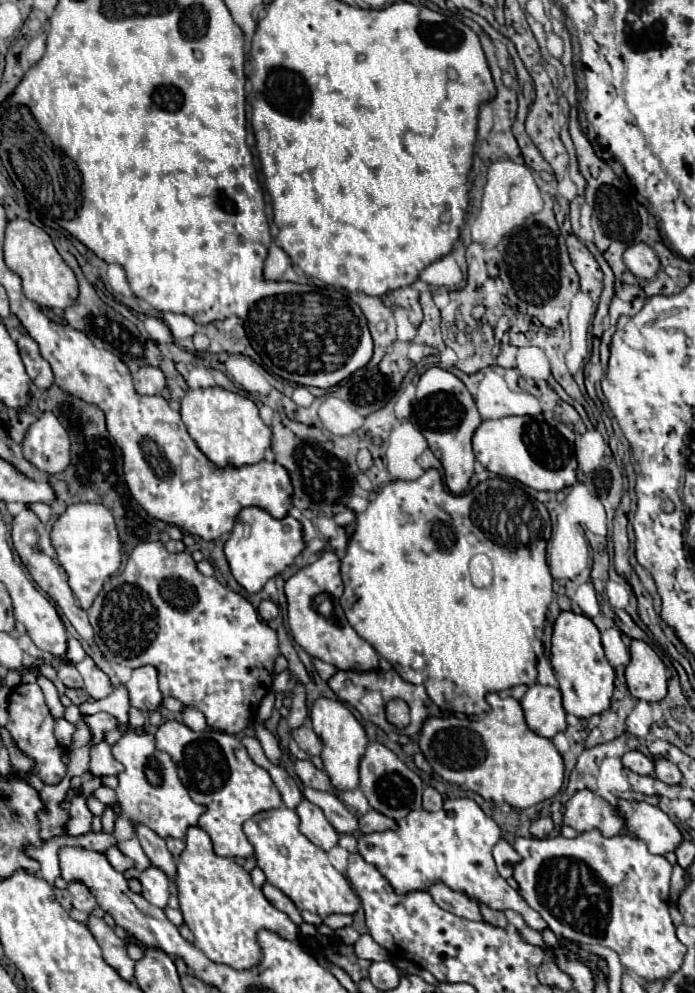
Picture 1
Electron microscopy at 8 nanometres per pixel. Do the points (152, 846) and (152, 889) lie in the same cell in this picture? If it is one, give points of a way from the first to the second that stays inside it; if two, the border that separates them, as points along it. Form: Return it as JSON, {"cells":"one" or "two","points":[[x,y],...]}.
{"cells":"two","points":[[151,865],[156,866],[157,868],[159,868],[159,870],[163,870],[163,872],[165,872],[165,874],[170,878],[170,881],[172,883]]}

